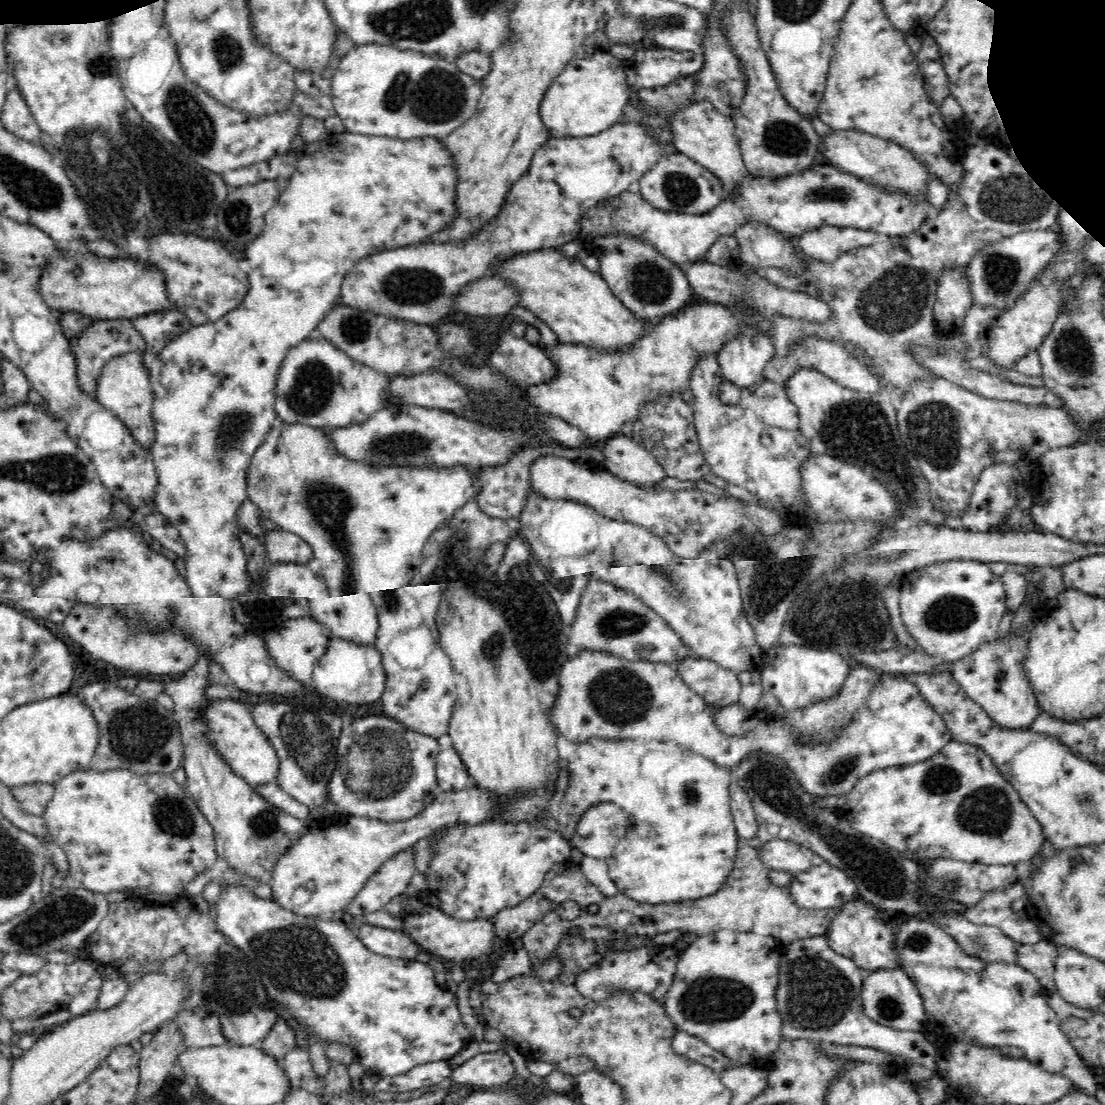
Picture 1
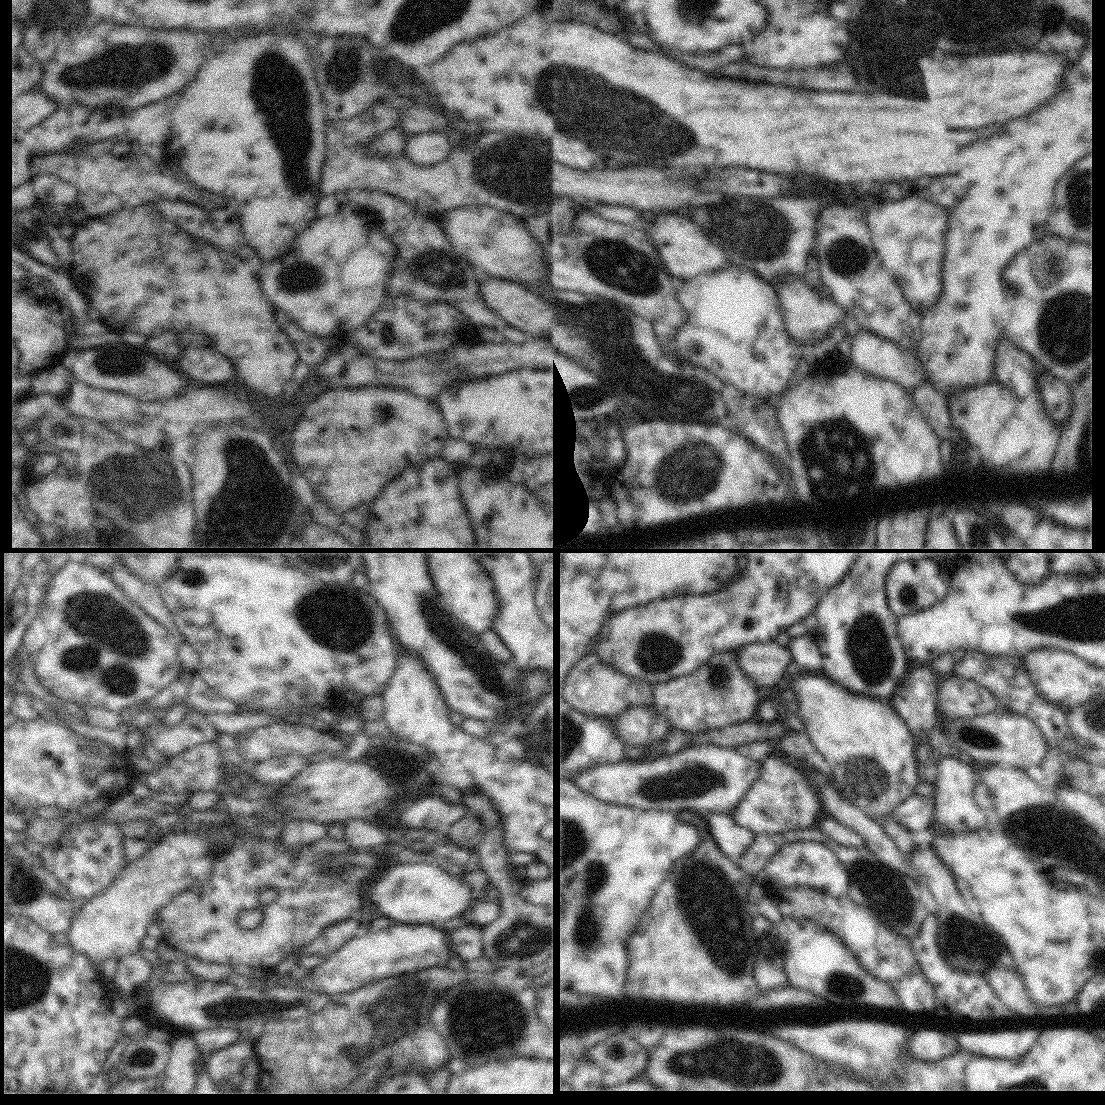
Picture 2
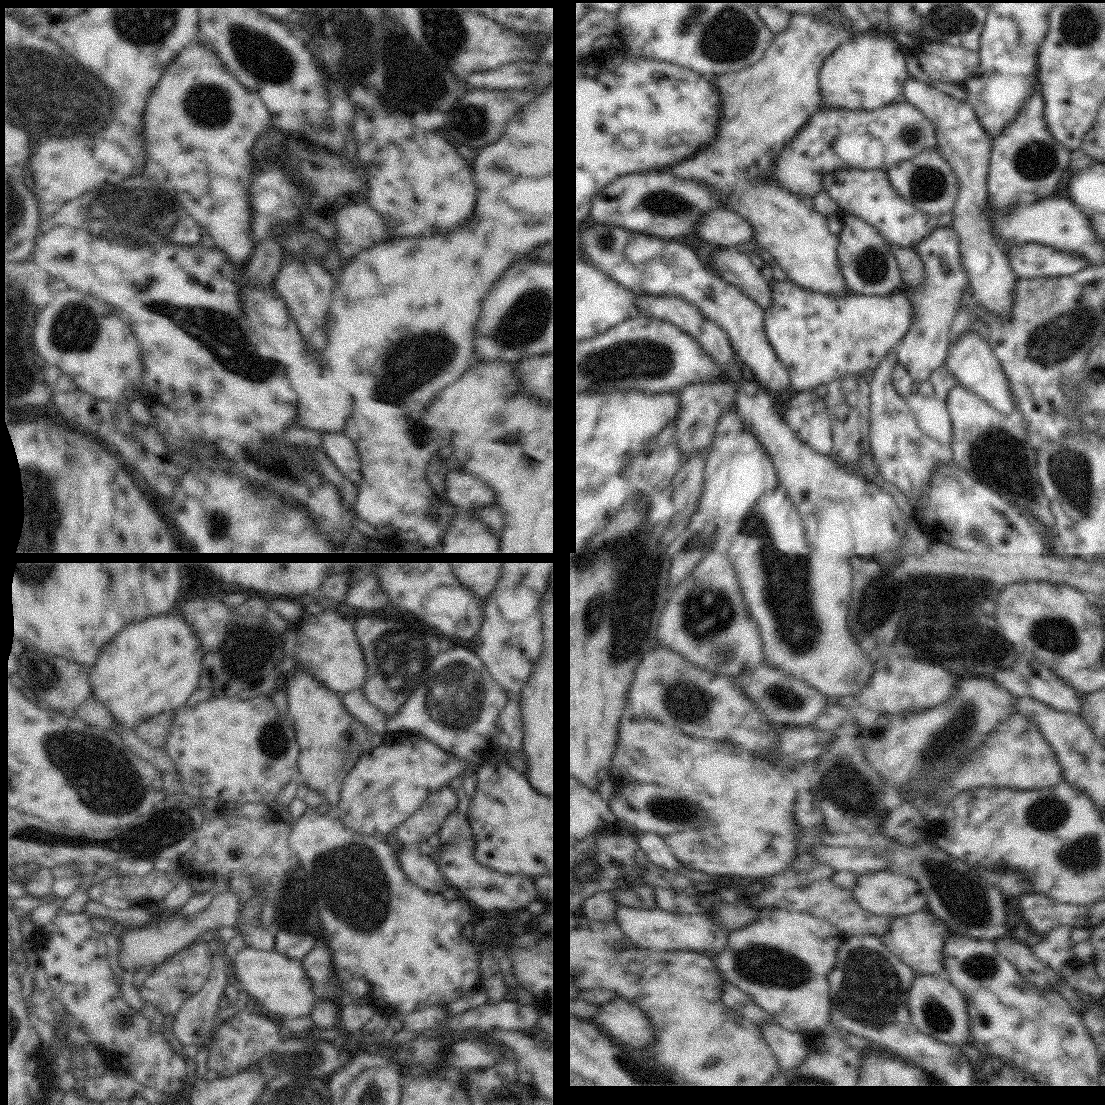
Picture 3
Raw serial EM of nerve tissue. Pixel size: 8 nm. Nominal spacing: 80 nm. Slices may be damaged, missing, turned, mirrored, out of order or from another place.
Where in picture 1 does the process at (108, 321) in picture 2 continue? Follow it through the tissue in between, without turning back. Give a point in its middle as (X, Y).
(630, 1037)

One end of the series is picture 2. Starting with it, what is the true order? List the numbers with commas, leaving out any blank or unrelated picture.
2, 1, 3

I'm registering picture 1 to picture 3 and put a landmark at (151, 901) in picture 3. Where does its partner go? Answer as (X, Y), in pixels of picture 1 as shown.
(53, 1008)

